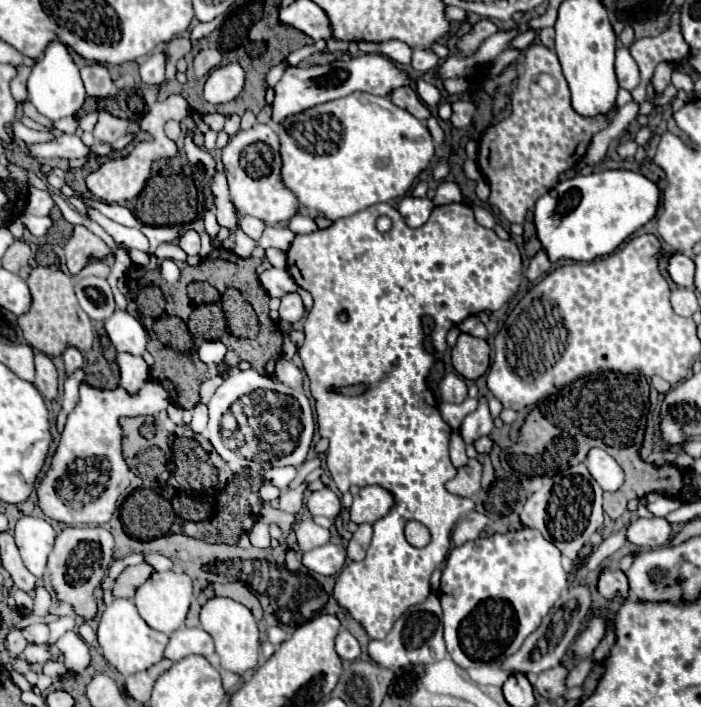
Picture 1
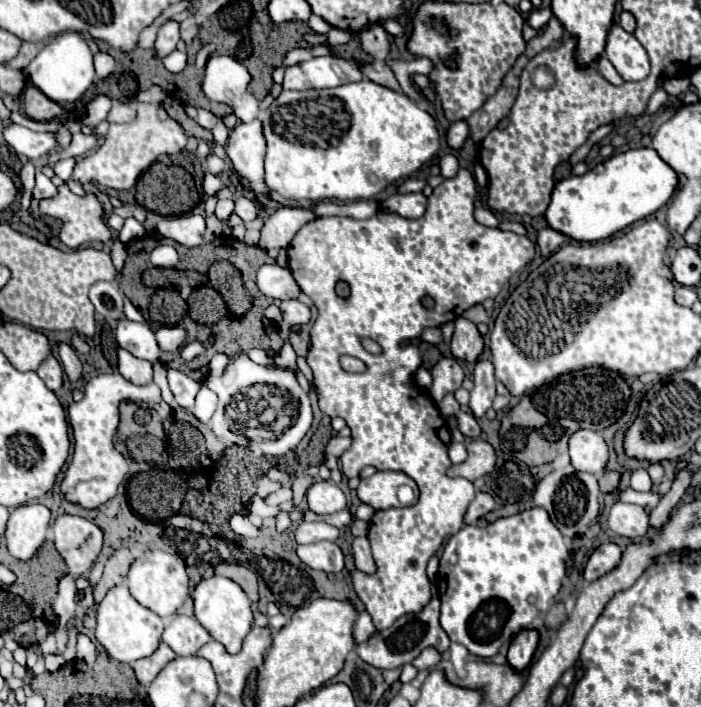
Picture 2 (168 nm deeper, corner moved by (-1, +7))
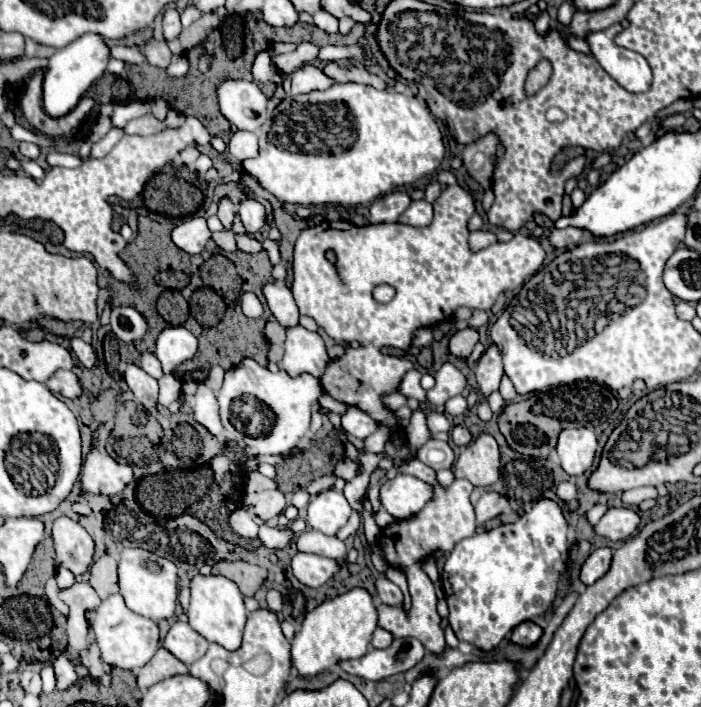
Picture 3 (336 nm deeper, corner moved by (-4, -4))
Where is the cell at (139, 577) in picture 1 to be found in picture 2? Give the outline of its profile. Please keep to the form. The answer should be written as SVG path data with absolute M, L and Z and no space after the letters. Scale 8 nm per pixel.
M119 548L119 550L115 550L115 552L109 556L109 560L107 560L107 564L105 564L105 570L103 570L103 576L101 576L101 580L95 584L93 596L95 596L95 602L97 602L97 604L103 600L103 596L107 594L109 588L113 588L113 586L117 586L117 584L121 584L121 582L125 580L127 570L129 570L129 566L131 566L133 560L135 560L133 554L131 554L129 550L125 550L125 548Z

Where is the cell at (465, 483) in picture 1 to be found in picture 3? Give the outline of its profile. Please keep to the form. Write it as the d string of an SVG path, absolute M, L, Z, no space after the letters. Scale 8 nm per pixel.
M482 433L462 449L454 463L456 479L468 479L474 487L488 487L500 479L500 453L492 435Z

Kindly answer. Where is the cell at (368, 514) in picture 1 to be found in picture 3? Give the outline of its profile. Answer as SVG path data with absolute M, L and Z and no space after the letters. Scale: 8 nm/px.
M396 475L380 487L382 509L394 519L408 519L432 497L432 487L410 475Z

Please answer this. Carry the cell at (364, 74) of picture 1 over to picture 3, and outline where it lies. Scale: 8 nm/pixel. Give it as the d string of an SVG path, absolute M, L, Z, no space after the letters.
M302 65L300 69L296 69L290 75L290 81L292 81L292 87L290 87L292 95L312 93L312 91L324 91L324 89L328 89L328 87L332 87L336 83L332 77L328 77L316 65Z

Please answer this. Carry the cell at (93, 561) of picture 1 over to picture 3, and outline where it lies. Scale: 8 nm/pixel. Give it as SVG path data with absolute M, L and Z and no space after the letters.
M58 517L52 527L52 539L56 549L56 563L84 575L94 563L94 541L88 531L68 517Z

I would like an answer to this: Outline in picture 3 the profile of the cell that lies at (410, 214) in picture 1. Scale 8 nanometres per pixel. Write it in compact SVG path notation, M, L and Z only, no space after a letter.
M424 199L412 201L410 207L400 215L398 221L404 225L412 225L412 227L426 227L432 221L432 205Z

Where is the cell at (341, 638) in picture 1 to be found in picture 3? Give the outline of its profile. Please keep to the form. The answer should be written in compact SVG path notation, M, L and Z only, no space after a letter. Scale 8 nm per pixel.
M376 627L374 635L372 635L372 645L378 647L378 649L384 649L384 647L388 647L390 643L392 643L392 635L390 635L388 631L384 631L382 627Z

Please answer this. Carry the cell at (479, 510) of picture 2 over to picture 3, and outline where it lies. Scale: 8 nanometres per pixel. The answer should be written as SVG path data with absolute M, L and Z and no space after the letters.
M484 493L480 501L474 505L476 509L476 523L484 525L486 521L502 515L508 509L508 499L498 493Z

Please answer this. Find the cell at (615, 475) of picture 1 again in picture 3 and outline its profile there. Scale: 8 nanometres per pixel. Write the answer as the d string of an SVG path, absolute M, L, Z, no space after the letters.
M586 427L562 431L556 447L562 469L568 475L582 475L590 471L596 457L596 449L598 449L596 435Z

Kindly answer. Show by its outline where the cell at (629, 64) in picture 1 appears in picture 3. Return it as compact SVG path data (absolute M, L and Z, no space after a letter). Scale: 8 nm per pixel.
M616 23L610 29L588 35L586 41L596 61L618 85L622 85L630 93L646 93L652 85L652 69L640 53L618 47L614 43L616 33L620 31L622 25Z

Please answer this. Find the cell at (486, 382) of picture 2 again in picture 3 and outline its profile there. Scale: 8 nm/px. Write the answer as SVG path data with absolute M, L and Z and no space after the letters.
M490 345L480 357L476 367L476 383L478 383L478 391L482 399L488 399L494 391L498 391L502 375L504 371L502 371L500 351L494 345Z

